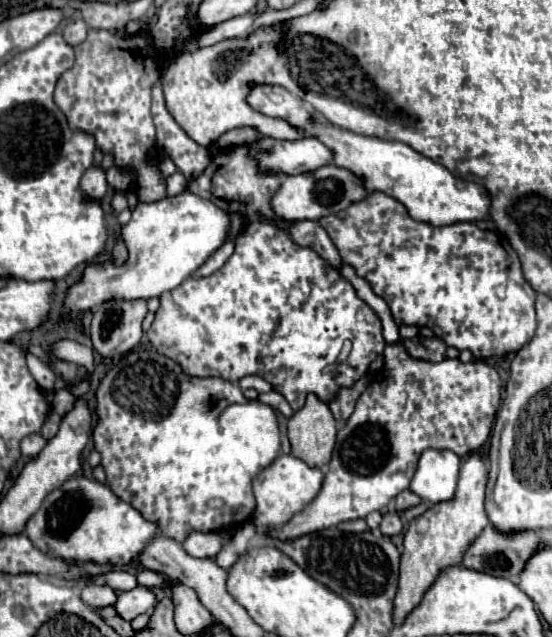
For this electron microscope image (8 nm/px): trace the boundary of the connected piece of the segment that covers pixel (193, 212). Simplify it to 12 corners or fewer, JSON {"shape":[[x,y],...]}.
{"shape":[[182,192],[138,202],[128,262],[88,266],[64,306],[176,288],[230,238],[230,214]]}

